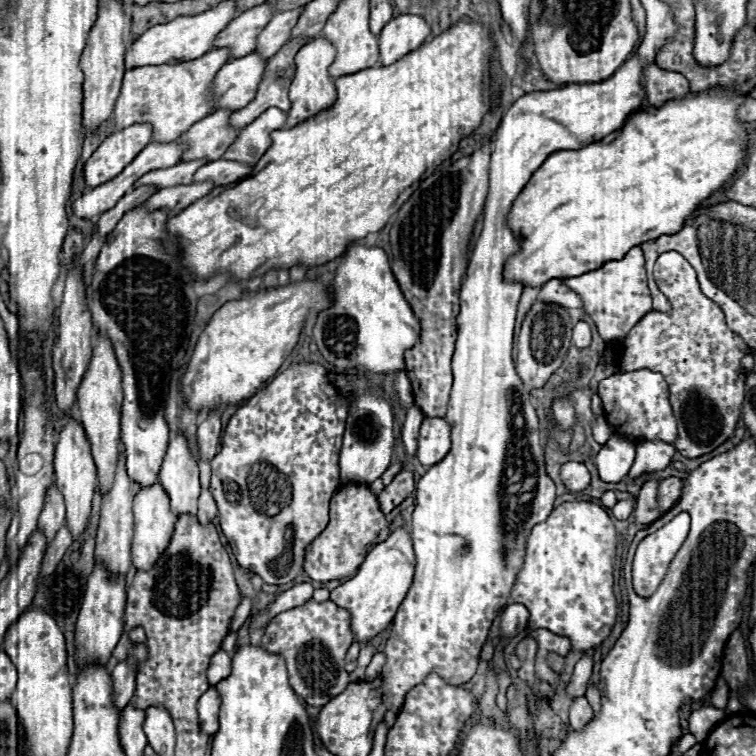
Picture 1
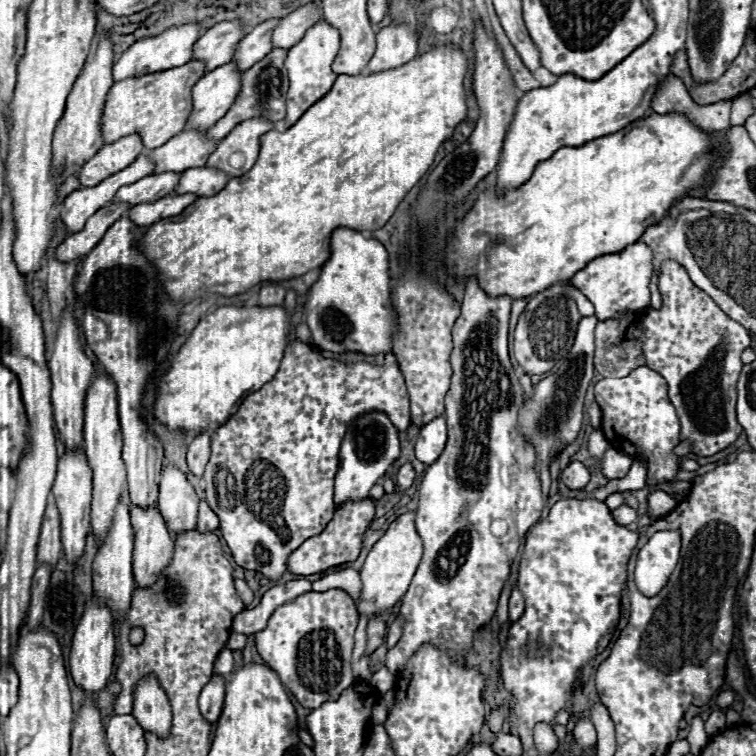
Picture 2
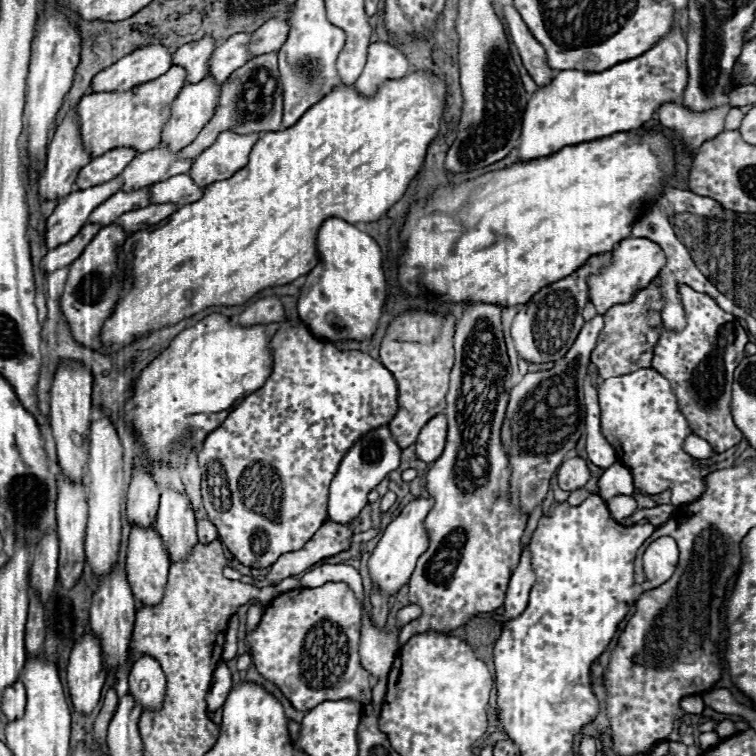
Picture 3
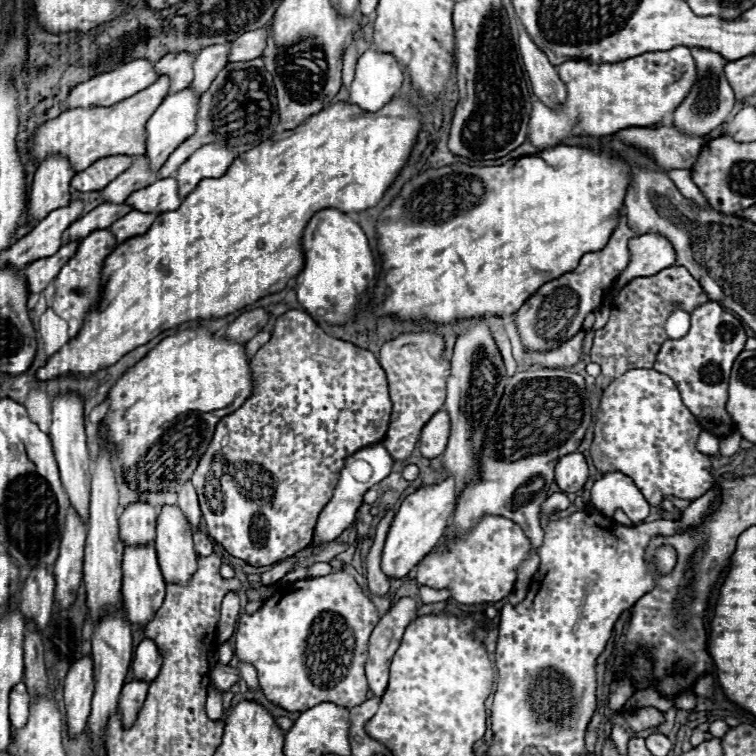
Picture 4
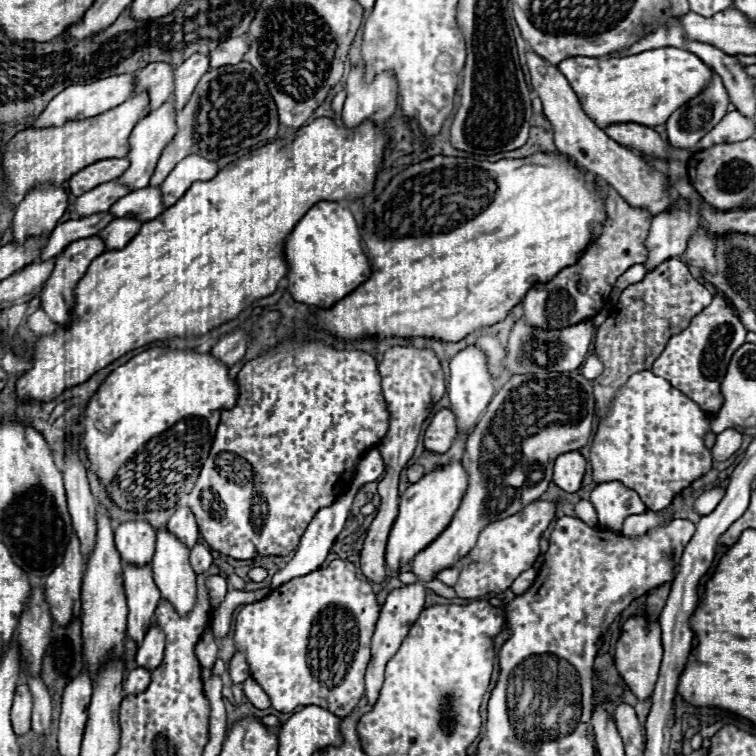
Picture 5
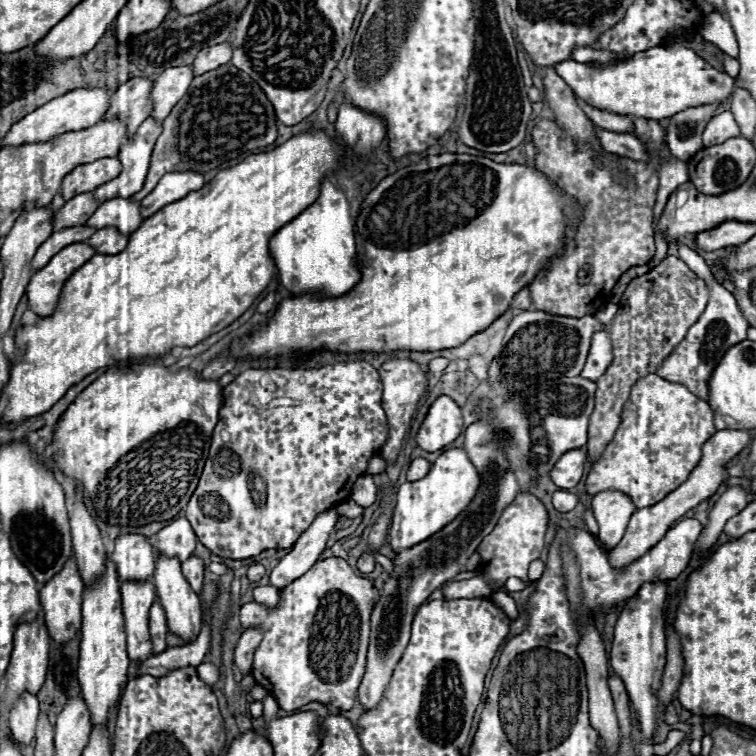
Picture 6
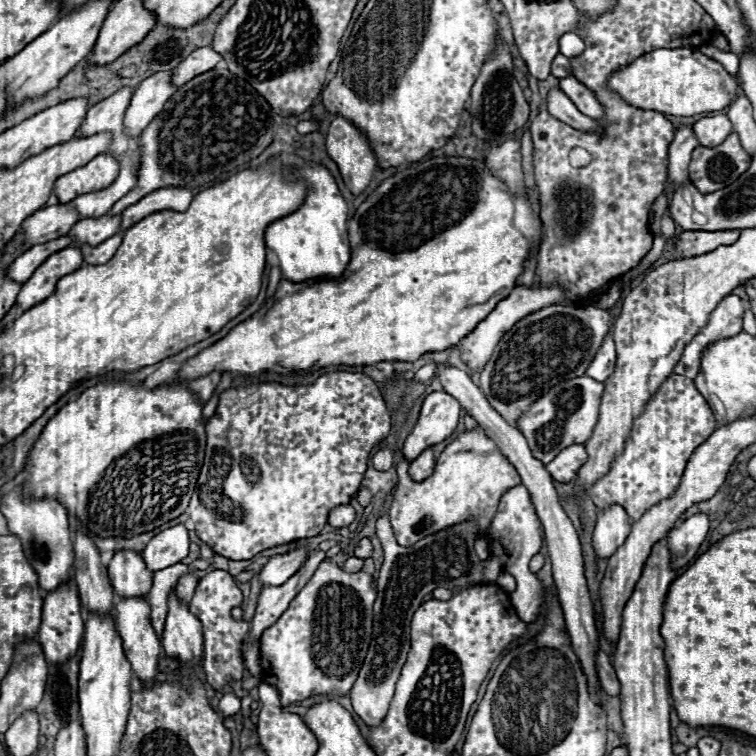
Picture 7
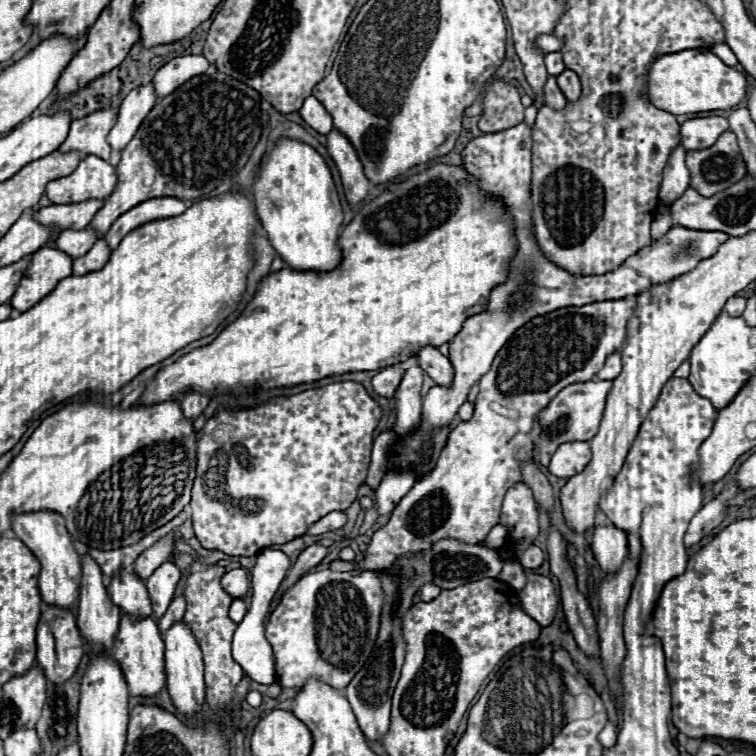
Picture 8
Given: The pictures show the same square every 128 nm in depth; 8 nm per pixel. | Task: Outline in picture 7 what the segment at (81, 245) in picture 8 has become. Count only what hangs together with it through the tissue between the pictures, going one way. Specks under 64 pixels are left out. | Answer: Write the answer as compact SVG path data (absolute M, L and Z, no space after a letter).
M100 216L100 218L86 218L76 222L68 232L68 236L72 238L70 246L84 246L84 244L98 246L98 242L104 242L106 238L118 234L118 218L120 216L114 218Z

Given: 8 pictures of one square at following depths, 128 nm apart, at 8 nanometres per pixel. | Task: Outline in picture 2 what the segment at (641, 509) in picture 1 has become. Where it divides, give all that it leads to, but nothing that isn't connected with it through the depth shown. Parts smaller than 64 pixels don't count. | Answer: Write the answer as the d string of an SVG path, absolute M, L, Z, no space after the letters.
M656 490L656 492L652 492L652 494L648 496L648 512L650 512L650 516L664 516L664 514L668 514L674 506L676 506L674 498L668 496L668 494L662 492L662 490Z

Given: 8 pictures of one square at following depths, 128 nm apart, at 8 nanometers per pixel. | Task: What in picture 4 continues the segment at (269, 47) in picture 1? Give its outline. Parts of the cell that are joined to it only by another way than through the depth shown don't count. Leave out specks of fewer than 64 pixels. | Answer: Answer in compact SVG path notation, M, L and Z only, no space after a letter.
M220 44L220 46L208 46L202 48L200 54L196 54L194 58L194 80L190 84L190 88L194 90L194 94L202 94L202 90L206 90L206 86L210 86L210 82L214 80L214 74L218 74L218 70L222 70L222 66L226 66L226 50L230 50L230 44Z

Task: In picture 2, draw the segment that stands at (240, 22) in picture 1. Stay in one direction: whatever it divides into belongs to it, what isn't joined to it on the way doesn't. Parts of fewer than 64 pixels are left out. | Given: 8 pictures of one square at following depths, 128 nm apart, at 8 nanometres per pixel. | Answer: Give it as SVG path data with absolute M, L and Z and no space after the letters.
M234 20L234 22L220 22L212 28L208 28L192 46L192 58L204 62L206 72L224 66L230 62L234 46L238 44L238 38L246 34L246 28Z

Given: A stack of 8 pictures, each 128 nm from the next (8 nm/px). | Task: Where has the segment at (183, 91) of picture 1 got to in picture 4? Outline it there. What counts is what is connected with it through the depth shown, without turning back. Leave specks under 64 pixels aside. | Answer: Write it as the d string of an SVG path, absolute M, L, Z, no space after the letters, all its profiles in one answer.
M160 76L148 88L140 90L138 94L114 106L66 110L58 118L52 118L36 128L36 132L26 142L26 152L36 160L36 164L42 164L52 154L60 154L72 164L76 172L84 170L86 166L90 166L90 162L96 162L98 158L106 158L106 154L140 156L146 152L146 146L142 142L142 138L146 138L144 134L146 118L150 118L150 114L154 114L154 110L162 104L162 100L168 94L168 88L170 88L170 78Z

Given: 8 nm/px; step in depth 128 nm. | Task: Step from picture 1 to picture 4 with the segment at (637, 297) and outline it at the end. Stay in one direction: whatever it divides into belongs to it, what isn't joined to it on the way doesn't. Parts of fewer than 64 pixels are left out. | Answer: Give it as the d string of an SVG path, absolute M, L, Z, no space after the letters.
M644 234L630 240L632 262L630 266L616 278L612 290L620 290L626 282L640 276L652 276L658 270L670 268L676 262L676 250L662 234Z

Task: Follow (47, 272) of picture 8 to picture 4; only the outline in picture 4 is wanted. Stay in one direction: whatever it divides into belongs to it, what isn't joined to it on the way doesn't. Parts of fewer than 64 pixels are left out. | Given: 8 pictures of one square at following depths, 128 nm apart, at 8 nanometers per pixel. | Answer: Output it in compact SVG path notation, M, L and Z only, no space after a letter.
M96 230L90 236L86 236L84 240L80 240L76 254L62 266L62 270L58 272L56 280L54 280L54 302L52 302L52 310L64 318L68 322L68 334L74 338L78 334L78 330L82 328L84 316L88 312L88 308L98 302L100 298L100 270L102 270L102 262L106 258L106 254L110 254L110 250L114 250L116 246L116 238L108 232L108 230Z

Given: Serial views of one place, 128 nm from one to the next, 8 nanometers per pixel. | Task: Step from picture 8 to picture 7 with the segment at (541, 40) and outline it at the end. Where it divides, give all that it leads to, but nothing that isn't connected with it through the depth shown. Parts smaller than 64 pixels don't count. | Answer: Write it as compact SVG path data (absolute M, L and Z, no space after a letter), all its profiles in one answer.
M574 32L562 34L560 40L558 40L558 48L560 48L562 54L566 54L566 58L574 58L574 54L580 54L580 52L582 52L580 36L574 34Z

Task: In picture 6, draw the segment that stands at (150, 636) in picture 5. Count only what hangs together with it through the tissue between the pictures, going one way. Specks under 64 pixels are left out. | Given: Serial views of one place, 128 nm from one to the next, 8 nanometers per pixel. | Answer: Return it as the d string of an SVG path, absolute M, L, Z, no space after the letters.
M156 600L150 608L150 636L152 636L152 644L154 644L154 654L160 654L162 650L166 650L166 616L164 616L164 608L160 604L160 600Z

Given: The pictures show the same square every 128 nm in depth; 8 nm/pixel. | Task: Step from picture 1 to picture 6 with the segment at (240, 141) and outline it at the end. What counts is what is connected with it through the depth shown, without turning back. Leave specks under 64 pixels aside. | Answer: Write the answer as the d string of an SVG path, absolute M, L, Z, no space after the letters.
M174 172L166 174L158 186L140 200L140 214L146 218L146 214L154 214L154 210L160 210L166 206L166 202L178 202L178 198L184 198L192 190L200 190L204 186L204 176L194 172Z

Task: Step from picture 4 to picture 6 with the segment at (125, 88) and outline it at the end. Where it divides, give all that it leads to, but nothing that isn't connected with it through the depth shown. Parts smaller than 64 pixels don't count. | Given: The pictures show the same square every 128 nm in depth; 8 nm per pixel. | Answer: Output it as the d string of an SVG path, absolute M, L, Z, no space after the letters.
M78 88L72 92L66 92L60 98L54 98L46 102L44 106L36 108L34 112L26 114L22 120L18 120L8 134L2 140L2 148L8 146L22 146L22 144L34 144L34 142L48 142L50 138L56 138L58 134L70 132L70 130L84 130L94 126L102 118L102 110L106 110L106 98L110 98L108 90L98 88Z

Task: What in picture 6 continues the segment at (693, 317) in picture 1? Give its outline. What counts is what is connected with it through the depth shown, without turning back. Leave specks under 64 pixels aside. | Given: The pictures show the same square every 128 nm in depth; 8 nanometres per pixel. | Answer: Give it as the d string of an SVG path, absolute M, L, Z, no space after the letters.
M676 242L676 248L678 248L678 256L690 266L690 270L694 270L702 280L708 282L708 286L710 286L710 302L708 302L704 314L698 318L698 322L694 326L690 326L686 338L664 360L664 364L660 366L660 370L656 374L670 380L670 382L678 382L678 384L686 386L690 392L698 394L698 398L708 400L708 380L710 380L710 374L712 374L714 366L720 362L722 354L730 346L734 346L734 342L746 340L748 322L742 316L742 310L738 308L734 296L724 286L720 286L716 282L716 278L710 274L710 266L706 264L706 260L698 252L694 252L692 248L682 244L682 242Z

